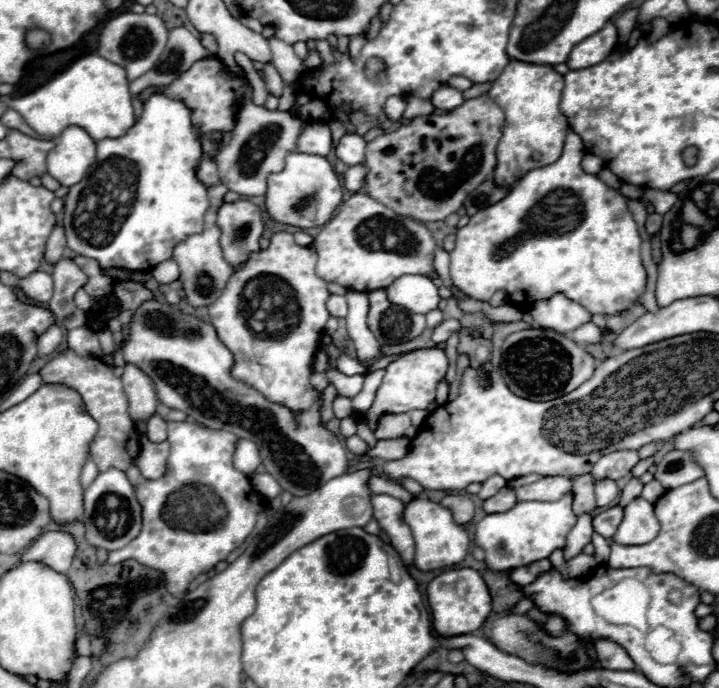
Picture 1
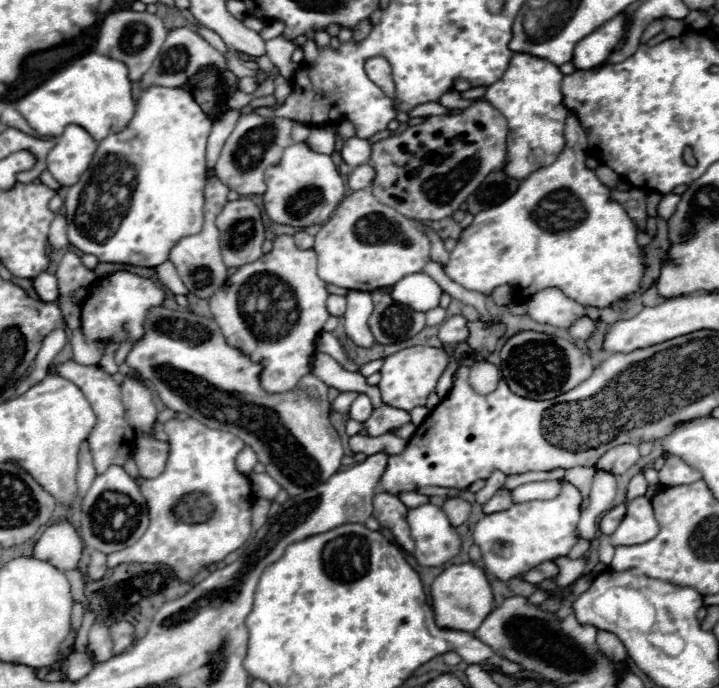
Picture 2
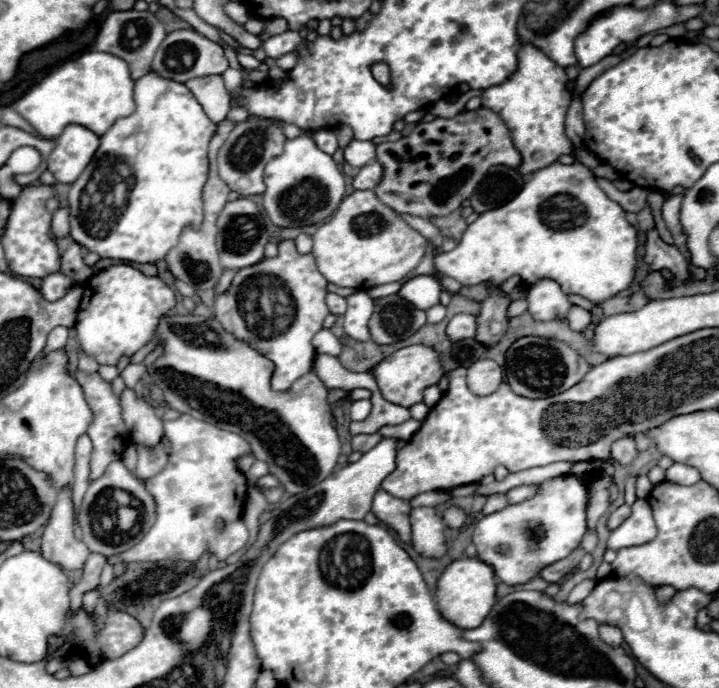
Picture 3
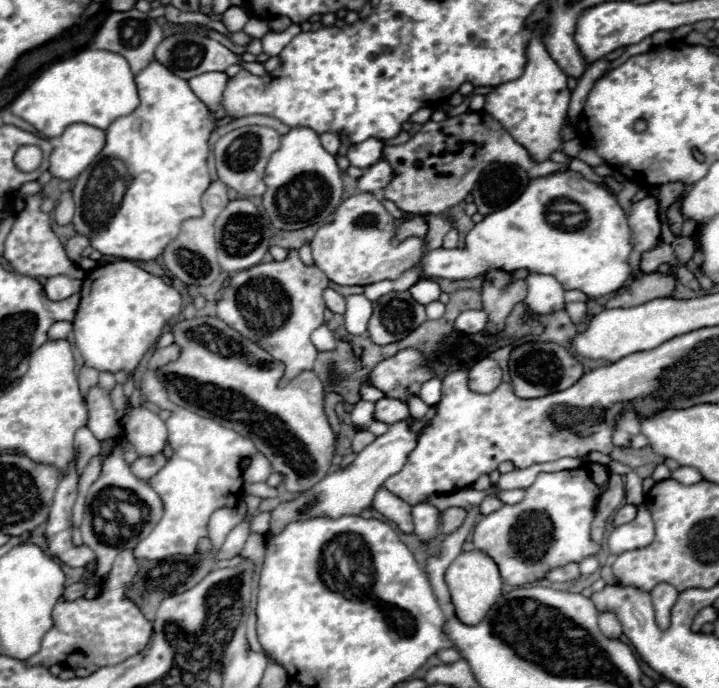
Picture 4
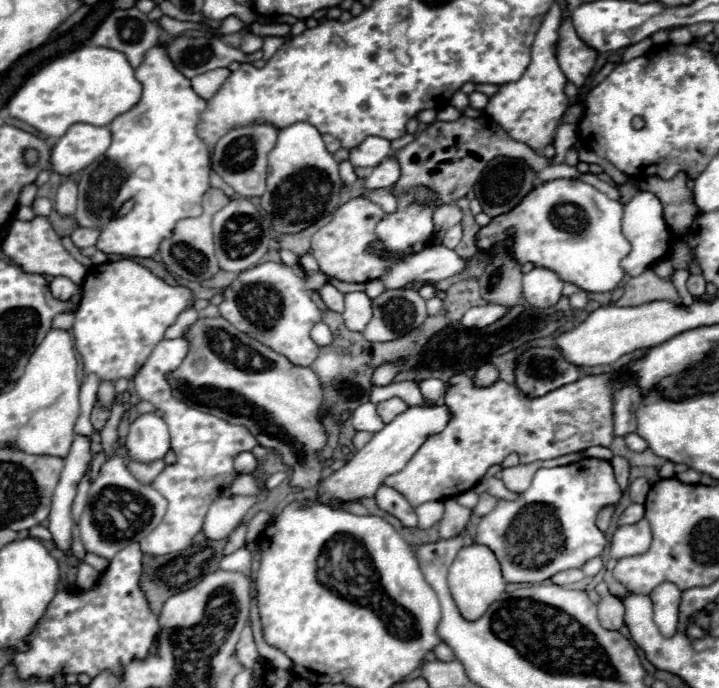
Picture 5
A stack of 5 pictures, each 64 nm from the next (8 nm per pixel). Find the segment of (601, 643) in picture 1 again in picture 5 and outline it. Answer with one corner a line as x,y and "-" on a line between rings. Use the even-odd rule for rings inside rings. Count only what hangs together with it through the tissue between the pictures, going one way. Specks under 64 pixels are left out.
604,582
596,586
596,592
600,594
600,602
598,602
600,624
608,630
620,630
624,624
624,604
620,602
620,598
610,594

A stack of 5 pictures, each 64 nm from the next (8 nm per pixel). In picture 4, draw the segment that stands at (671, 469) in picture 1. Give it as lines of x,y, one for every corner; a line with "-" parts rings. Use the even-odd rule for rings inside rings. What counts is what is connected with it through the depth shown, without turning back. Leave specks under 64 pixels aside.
682,466
682,468
678,468
678,470
672,472
672,478
678,480
680,484
696,484
696,482
702,480
702,474
700,474
696,468
686,468
686,466

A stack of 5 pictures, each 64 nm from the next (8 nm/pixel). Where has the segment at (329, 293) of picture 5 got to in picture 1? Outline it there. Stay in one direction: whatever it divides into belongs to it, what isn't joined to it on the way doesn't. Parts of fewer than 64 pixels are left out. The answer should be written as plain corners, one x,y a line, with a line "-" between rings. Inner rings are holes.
330,296
328,304
326,304
328,312
336,318
344,318
346,312
348,312
348,306
346,306
346,298
344,296

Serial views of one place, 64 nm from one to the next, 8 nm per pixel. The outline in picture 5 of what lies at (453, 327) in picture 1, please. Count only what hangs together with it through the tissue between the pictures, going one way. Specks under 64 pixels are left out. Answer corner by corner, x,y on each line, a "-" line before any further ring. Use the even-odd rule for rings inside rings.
500,304
476,306
476,308
470,308
460,322
466,328
484,328
484,326
500,320
504,314
508,314
508,310
510,310
508,306
500,306

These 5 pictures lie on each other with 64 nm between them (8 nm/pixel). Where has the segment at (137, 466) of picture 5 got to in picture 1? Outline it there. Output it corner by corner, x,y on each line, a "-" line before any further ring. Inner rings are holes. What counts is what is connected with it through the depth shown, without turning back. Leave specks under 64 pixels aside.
146,436
140,438
140,454
136,458
136,466
144,478
160,478
166,470
166,460
170,454
168,442
150,442

